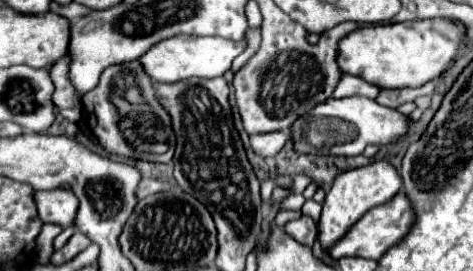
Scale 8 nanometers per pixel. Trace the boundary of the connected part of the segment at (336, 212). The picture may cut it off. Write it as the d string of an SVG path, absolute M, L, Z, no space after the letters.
M377 161L367 167L357 167L337 175L331 189L325 195L319 219L319 243L323 251L327 253L371 207L387 203L399 189L401 189L401 175L387 161Z

